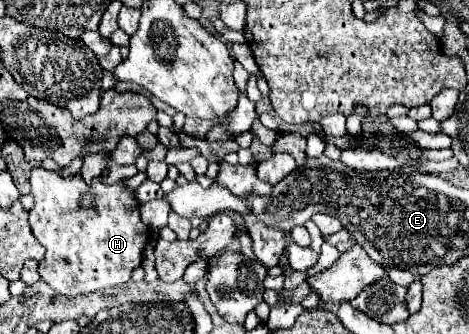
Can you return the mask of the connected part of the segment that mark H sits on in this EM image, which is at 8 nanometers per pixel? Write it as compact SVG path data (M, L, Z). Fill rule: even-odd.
M40 167L32 169L30 185L34 195L30 229L46 247L44 259L38 263L38 273L56 293L76 297L130 279L130 273L142 261L142 249L148 241L148 227L140 219L140 205L134 191L124 189L122 181L106 185L100 177L94 177L92 183L86 183L80 175L62 179L60 173ZM86 193L96 197L96 205L90 209L80 205Z

